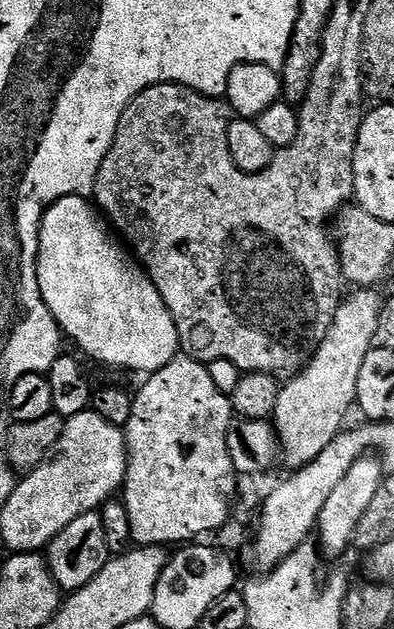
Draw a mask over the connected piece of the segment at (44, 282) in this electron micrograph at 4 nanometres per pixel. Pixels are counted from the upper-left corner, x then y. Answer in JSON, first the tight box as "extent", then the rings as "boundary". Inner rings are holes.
{"extent":[38,196,181,374],"boundary":[[[63,196],[45,210],[40,223],[38,286],[61,333],[67,339],[69,336],[90,359],[100,364],[125,368],[128,372],[151,374],[175,360],[181,351],[174,318],[170,310],[166,310],[162,294],[158,294],[148,273],[137,263],[133,253],[117,239],[109,221],[97,211],[91,199]]]}

